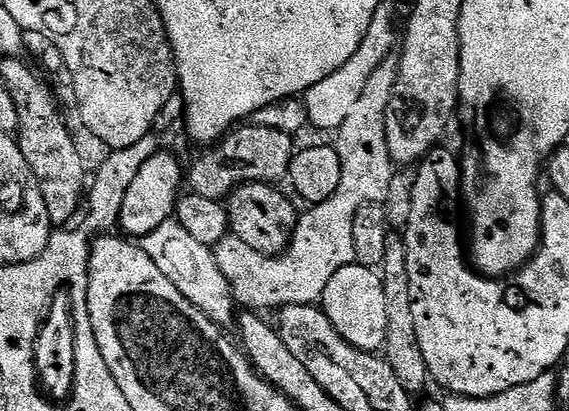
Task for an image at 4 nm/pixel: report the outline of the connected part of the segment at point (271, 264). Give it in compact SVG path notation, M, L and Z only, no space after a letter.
M392 54L387 60L383 60L383 64L379 68L375 68L374 75L367 80L367 85L363 88L363 93L358 103L355 104L354 111L351 112L351 116L347 116L335 136L337 138L335 149L340 158L340 168L342 169L335 196L331 196L330 200L316 203L311 209L308 209L311 211L303 212L298 217L291 243L283 255L278 258L270 258L263 253L256 252L255 249L232 236L227 236L214 249L215 260L225 279L228 280L234 298L193 298L191 301L191 304L197 302L195 308L202 310L212 322L216 322L222 328L228 327L228 322L230 321L230 325L235 318L235 313L233 314L235 300L245 305L245 308L261 312L266 312L265 310L271 308L280 310L284 306L294 306L295 304L314 305L320 301L332 276L335 276L340 268L350 266L356 261L354 256L355 242L352 239L355 215L363 207L384 205L393 184L395 163L387 148L386 112L391 96L394 94L395 81L398 80L399 66L400 57Z

